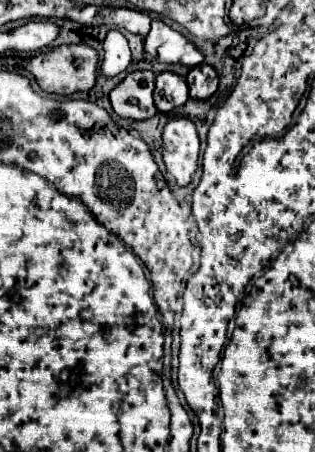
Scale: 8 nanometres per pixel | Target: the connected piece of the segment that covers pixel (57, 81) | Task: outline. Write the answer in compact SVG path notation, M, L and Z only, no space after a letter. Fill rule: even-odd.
M60 45L50 49L48 53L34 55L26 69L36 77L36 83L46 93L56 95L72 95L76 91L88 91L96 83L96 65L98 65L98 53L88 45Z

